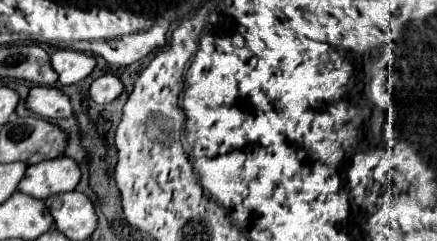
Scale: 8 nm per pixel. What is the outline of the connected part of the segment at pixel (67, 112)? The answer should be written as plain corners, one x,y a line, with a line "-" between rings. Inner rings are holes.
36,85
28,95
28,109
36,115
58,119
58,117
74,117
74,109
70,97
62,93
58,87

